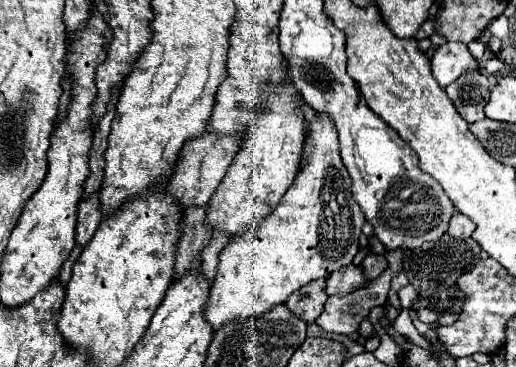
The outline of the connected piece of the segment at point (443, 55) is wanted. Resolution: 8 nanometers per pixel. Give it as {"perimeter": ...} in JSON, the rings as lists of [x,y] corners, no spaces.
{"perimeter":[[[446,42],[438,46],[430,58],[430,64],[432,64],[432,76],[442,88],[452,84],[464,72],[468,72],[468,68],[480,70],[478,60],[468,52],[468,46],[460,42]]]}

